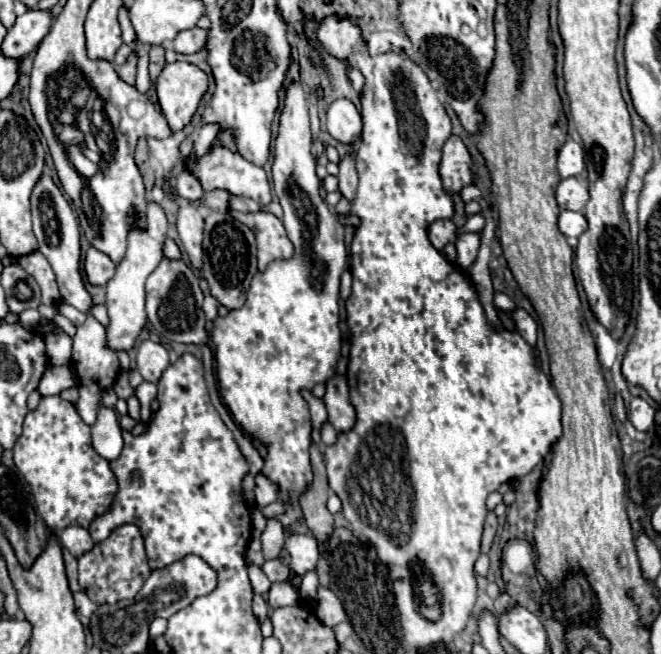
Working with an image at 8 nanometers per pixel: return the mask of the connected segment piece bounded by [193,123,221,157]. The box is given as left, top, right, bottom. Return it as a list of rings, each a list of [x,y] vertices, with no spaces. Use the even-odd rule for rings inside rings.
[[[207,123],[207,125],[203,125],[203,127],[195,133],[193,155],[195,155],[195,157],[201,157],[201,155],[207,151],[207,147],[215,141],[215,137],[217,137],[219,131],[221,131],[221,129],[219,129],[219,123]]]

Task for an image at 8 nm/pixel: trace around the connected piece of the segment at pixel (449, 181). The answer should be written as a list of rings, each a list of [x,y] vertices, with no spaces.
[[[451,135],[441,149],[439,175],[443,181],[443,189],[453,197],[459,195],[461,189],[473,183],[473,159],[461,137]]]

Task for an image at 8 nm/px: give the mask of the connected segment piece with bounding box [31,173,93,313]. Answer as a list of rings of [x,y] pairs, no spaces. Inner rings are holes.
[[[43,173],[39,183],[35,185],[31,193],[31,215],[33,215],[33,233],[39,243],[39,251],[45,255],[45,259],[51,263],[57,283],[59,283],[59,293],[61,301],[73,305],[75,309],[89,313],[91,309],[91,295],[87,293],[83,285],[83,277],[79,273],[79,259],[81,259],[81,247],[79,247],[79,237],[81,237],[81,227],[77,221],[75,211],[71,209],[69,201],[63,197],[61,189],[53,181],[49,173]]]

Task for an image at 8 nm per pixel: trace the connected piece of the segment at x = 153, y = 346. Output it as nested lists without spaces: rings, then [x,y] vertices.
[[[151,339],[143,341],[137,349],[137,369],[143,375],[145,381],[157,383],[161,379],[161,373],[169,367],[169,355],[161,343],[155,343]]]

